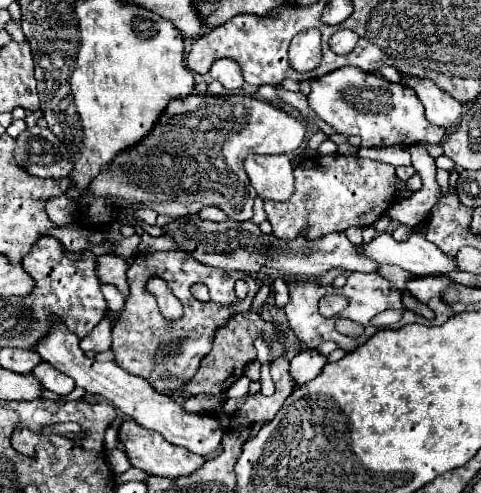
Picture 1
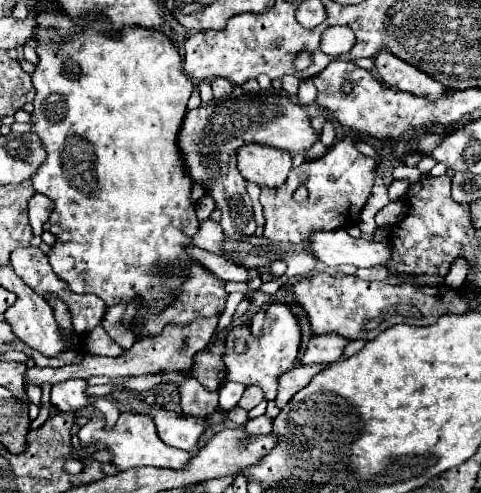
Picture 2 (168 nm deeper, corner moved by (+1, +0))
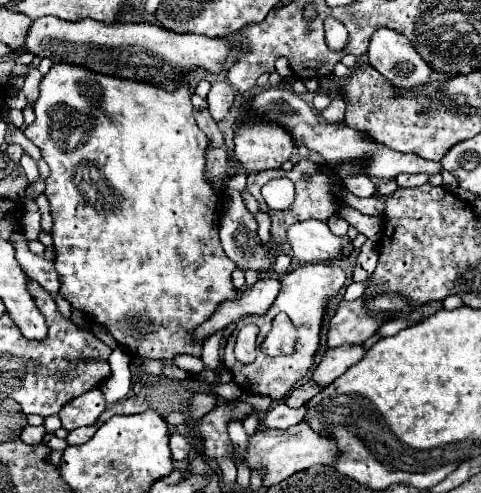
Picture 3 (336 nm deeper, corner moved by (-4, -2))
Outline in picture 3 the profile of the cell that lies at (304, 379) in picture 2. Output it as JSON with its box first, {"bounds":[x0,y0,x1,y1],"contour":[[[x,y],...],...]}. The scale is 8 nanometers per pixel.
{"bounds":[312,345,366,387],"contour":[[[342,345],[340,349],[334,349],[334,351],[328,349],[312,373],[312,383],[320,387],[330,385],[344,371],[348,371],[354,363],[358,363],[364,357],[364,353],[366,351],[362,345]]]}

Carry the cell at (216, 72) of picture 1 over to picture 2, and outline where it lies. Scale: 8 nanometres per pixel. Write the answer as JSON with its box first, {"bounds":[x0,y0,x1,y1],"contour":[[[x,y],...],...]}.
{"bounds":[211,77,233,99],"contour":[[[217,77],[217,79],[211,83],[211,87],[213,87],[213,97],[215,97],[215,99],[223,99],[223,97],[229,95],[231,89],[233,89],[231,81],[227,81],[227,79],[223,79],[223,77]]]}

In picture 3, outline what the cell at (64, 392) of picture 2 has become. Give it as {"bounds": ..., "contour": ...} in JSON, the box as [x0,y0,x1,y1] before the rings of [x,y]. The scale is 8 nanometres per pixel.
{"bounds":[60,389,106,431],"contour":[[[92,389],[86,391],[78,397],[74,397],[72,401],[68,401],[68,405],[64,405],[64,409],[60,409],[60,419],[62,419],[62,427],[66,431],[72,431],[76,427],[82,425],[94,425],[98,415],[106,409],[106,401],[100,389]]]}

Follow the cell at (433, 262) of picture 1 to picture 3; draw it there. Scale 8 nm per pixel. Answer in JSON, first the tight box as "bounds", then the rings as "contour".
{"bounds":[288,221,348,263],"contour":[[[300,221],[288,229],[292,257],[300,263],[328,263],[344,257],[348,237],[334,235],[324,221]]]}

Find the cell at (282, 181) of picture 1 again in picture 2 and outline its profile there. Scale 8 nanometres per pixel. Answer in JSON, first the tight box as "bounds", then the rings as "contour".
{"bounds":[237,143,291,189],"contour":[[[249,143],[237,151],[237,169],[247,181],[275,189],[287,179],[291,169],[291,153],[277,147]]]}

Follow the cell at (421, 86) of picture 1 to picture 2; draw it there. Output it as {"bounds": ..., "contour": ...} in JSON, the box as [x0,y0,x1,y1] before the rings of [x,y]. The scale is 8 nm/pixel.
{"bounds":[375,51,445,101],"contour":[[[379,51],[375,55],[375,65],[383,83],[391,89],[409,91],[413,95],[423,95],[431,101],[439,99],[445,93],[445,87],[441,83],[437,83],[433,77],[425,75],[417,67],[403,63],[391,51]]]}

